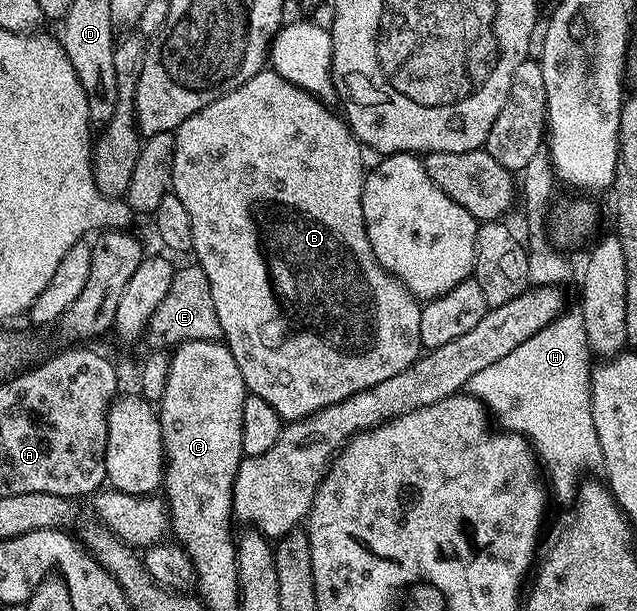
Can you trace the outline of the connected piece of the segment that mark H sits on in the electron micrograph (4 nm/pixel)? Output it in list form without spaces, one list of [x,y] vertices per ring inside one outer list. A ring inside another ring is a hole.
[[[571,305],[559,315],[557,320],[534,333],[528,340],[513,348],[504,359],[489,364],[484,371],[477,372],[466,384],[466,391],[487,407],[494,421],[508,433],[522,435],[532,445],[540,463],[545,464],[549,474],[549,488],[552,497],[561,506],[575,501],[575,494],[581,475],[587,470],[598,471],[603,464],[601,444],[594,427],[591,396],[592,367],[590,346],[585,332],[582,309]]]

